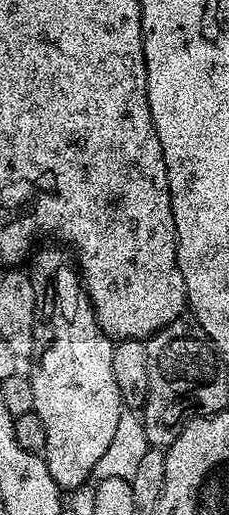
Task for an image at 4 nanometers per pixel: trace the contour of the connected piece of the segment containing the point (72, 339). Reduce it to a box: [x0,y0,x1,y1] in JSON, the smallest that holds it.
[27,247,123,490]

